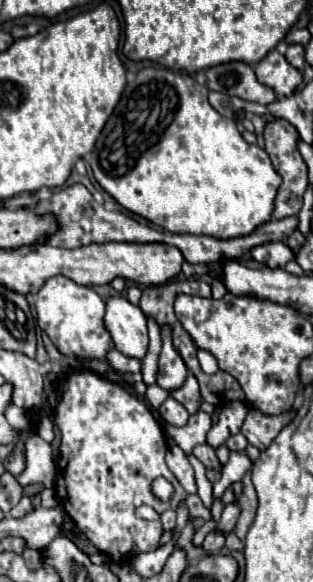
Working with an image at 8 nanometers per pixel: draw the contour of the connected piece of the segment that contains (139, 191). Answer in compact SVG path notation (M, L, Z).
M146 67L132 77L106 121L88 163L100 187L124 209L170 233L208 235L216 239L244 237L270 221L276 191L282 183L268 153L258 145L246 143L236 123L208 103L206 87L186 73L174 73L164 67Z

